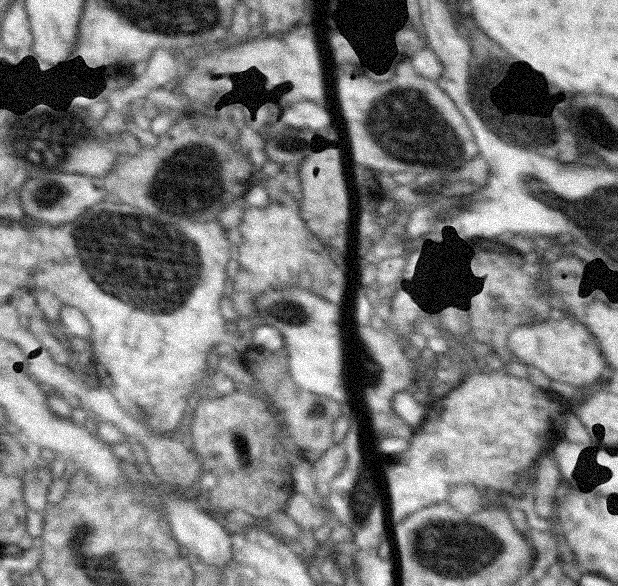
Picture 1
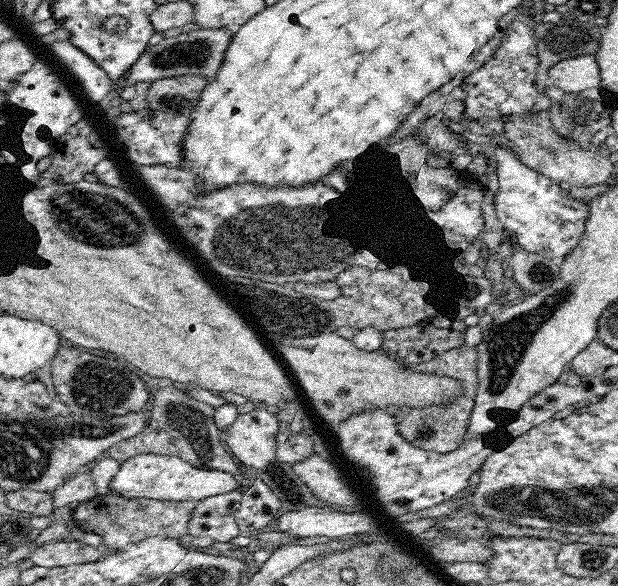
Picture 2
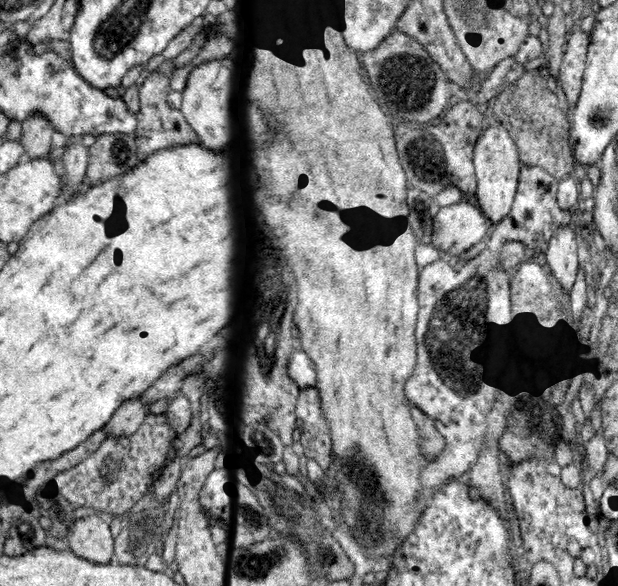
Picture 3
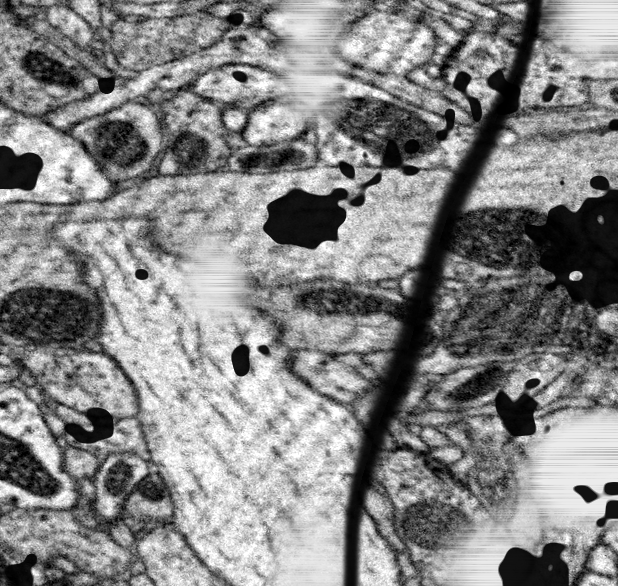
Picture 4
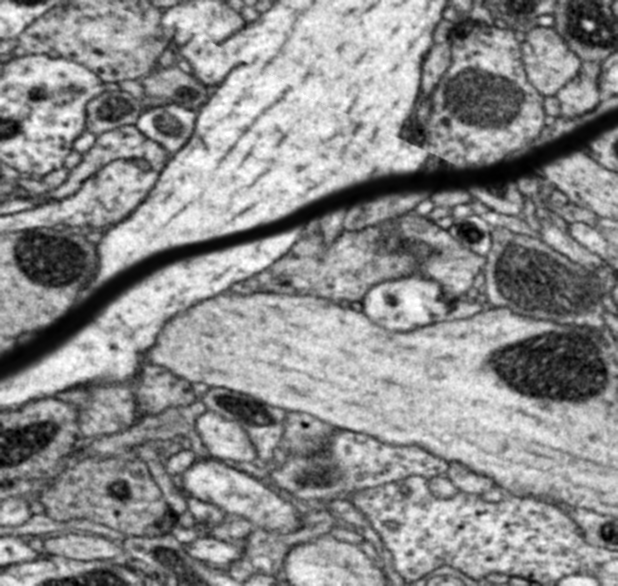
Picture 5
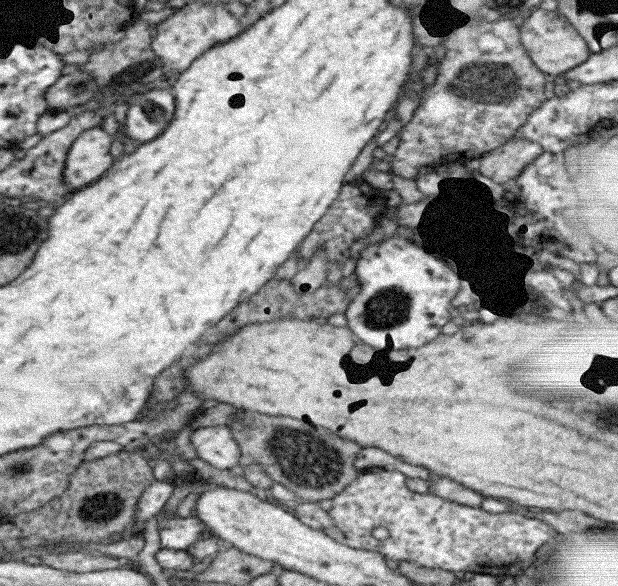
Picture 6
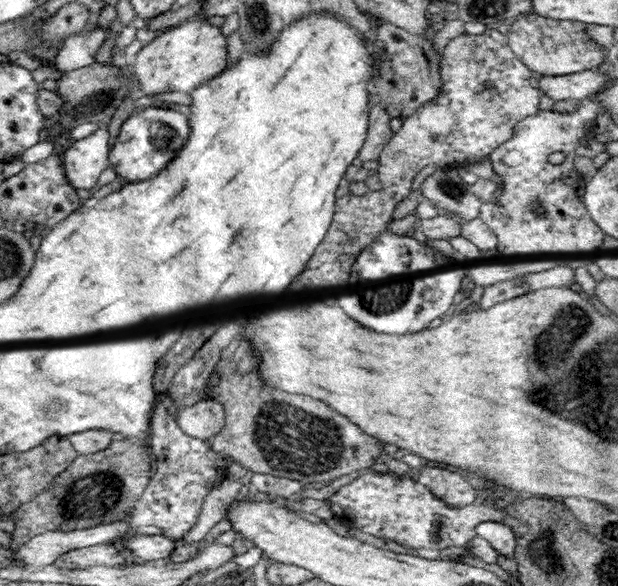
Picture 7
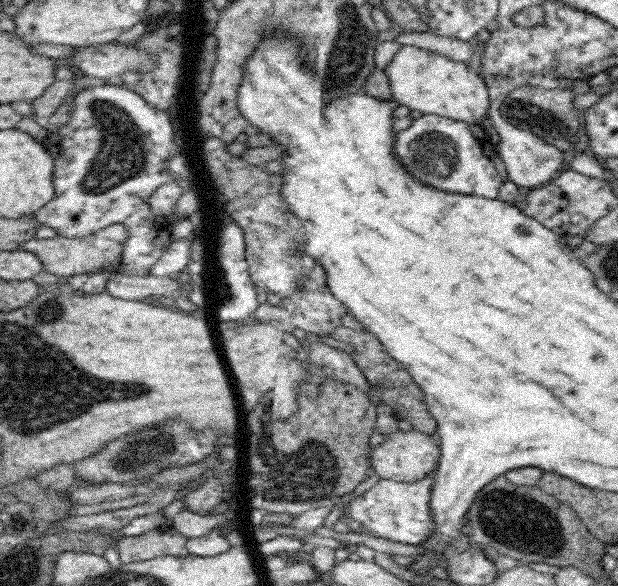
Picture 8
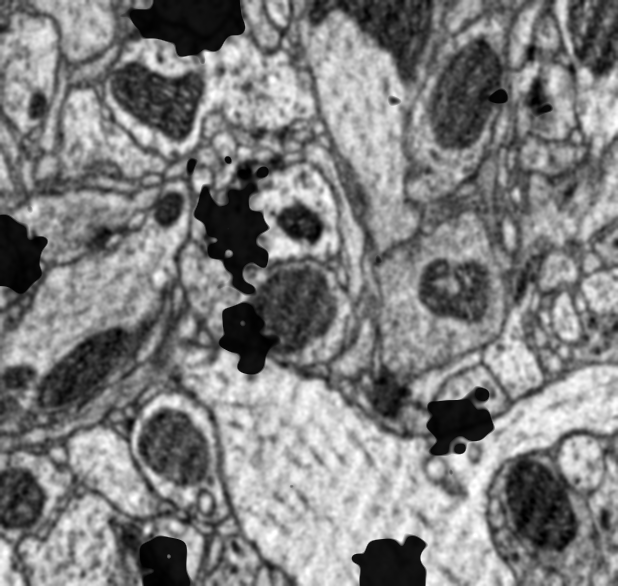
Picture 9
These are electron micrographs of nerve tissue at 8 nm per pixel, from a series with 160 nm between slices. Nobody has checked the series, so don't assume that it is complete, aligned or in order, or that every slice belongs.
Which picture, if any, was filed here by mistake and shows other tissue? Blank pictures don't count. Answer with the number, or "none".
1

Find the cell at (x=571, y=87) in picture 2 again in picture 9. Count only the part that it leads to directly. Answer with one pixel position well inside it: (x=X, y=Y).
(x=26, y=52)

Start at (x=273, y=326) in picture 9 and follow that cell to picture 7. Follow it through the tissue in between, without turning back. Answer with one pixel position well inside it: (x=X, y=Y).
(x=484, y=91)

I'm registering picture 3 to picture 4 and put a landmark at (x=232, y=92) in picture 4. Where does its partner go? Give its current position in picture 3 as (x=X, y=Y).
(x=489, y=180)

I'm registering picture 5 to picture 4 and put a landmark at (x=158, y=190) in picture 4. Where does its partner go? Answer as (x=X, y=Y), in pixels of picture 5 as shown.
(x=138, y=348)

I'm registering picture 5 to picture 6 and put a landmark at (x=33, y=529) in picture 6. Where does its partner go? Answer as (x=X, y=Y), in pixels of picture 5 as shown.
(x=37, y=509)

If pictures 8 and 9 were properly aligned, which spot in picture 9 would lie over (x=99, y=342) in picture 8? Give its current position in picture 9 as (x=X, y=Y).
(x=355, y=67)

